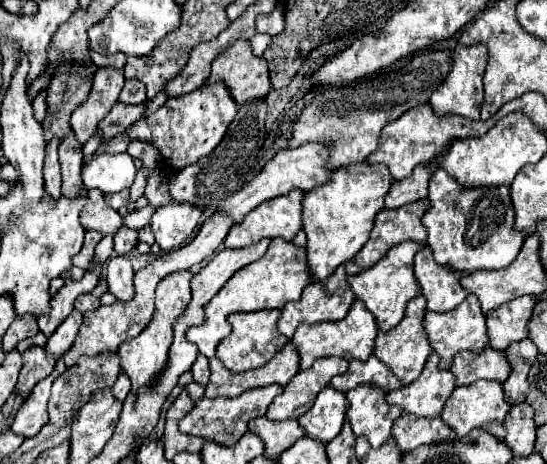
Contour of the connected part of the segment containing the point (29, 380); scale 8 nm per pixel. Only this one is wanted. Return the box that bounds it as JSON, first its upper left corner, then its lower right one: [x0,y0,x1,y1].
[16,347,54,397]

